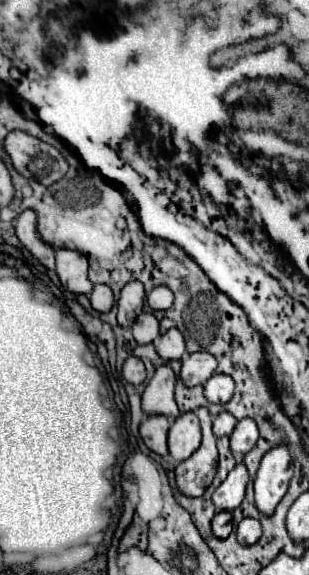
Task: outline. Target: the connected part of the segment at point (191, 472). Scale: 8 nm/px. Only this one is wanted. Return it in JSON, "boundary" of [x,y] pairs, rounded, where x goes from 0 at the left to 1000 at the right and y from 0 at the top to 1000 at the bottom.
{"boundary":[[[638,710],[631,720],[650,734],[657,765],[650,776],[566,814],[573,845],[599,863],[650,863],[663,849],[689,838],[702,817],[702,779],[696,755],[683,751],[683,720],[670,710]]]}

